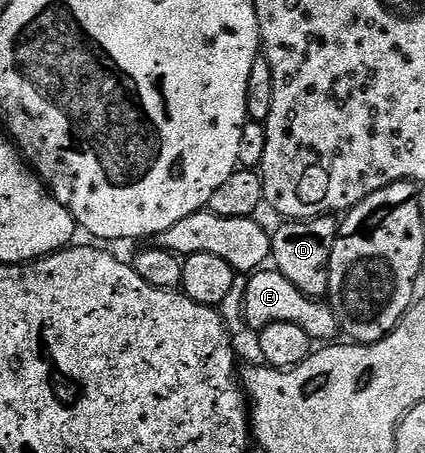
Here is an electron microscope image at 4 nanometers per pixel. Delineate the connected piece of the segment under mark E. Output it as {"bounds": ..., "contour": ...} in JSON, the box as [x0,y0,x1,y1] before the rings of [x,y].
{"bounds":[241,269,338,341],"contour":[[[258,269],[246,279],[249,280],[246,281],[245,292],[241,295],[241,315],[253,333],[260,333],[272,323],[290,323],[299,325],[299,329],[303,329],[303,333],[307,333],[314,341],[333,341],[336,340],[333,338],[338,338],[337,319],[333,316],[328,302],[311,299],[299,289],[295,289],[295,285],[291,285],[291,281],[283,277],[283,273],[275,269]]]}

